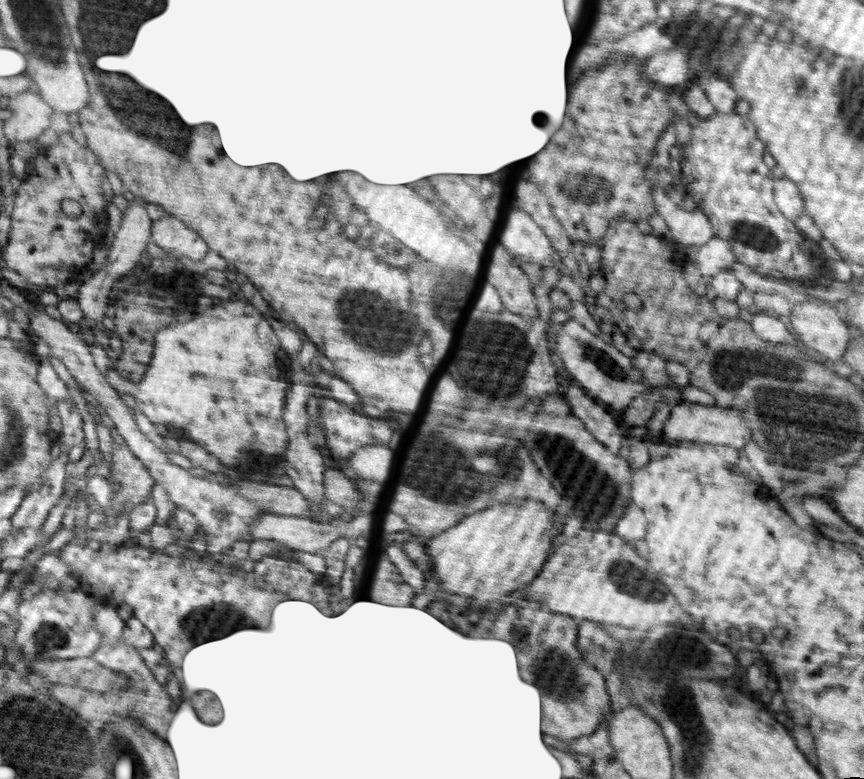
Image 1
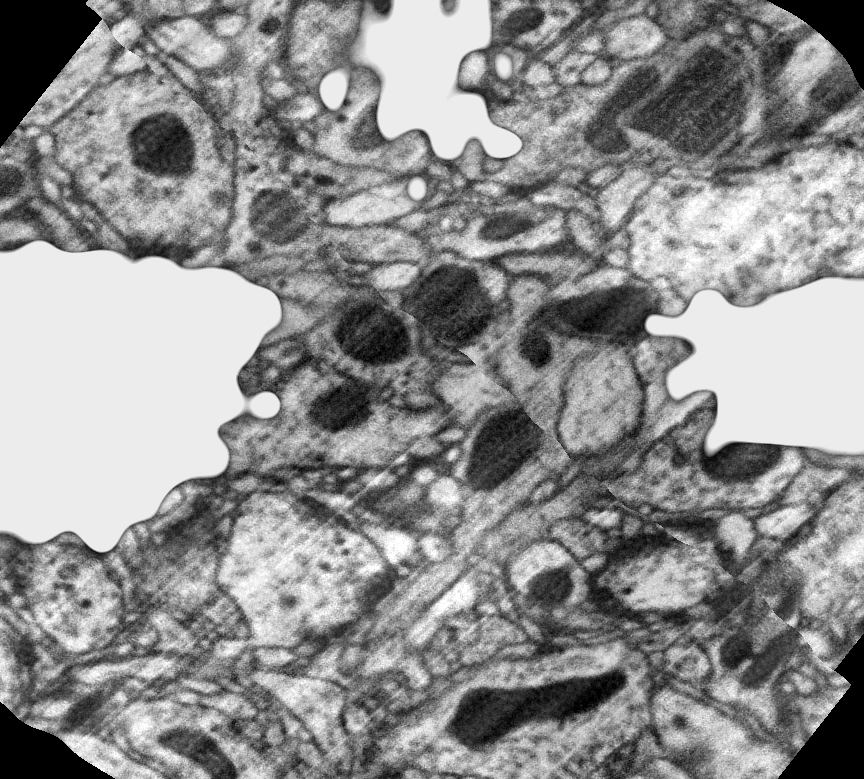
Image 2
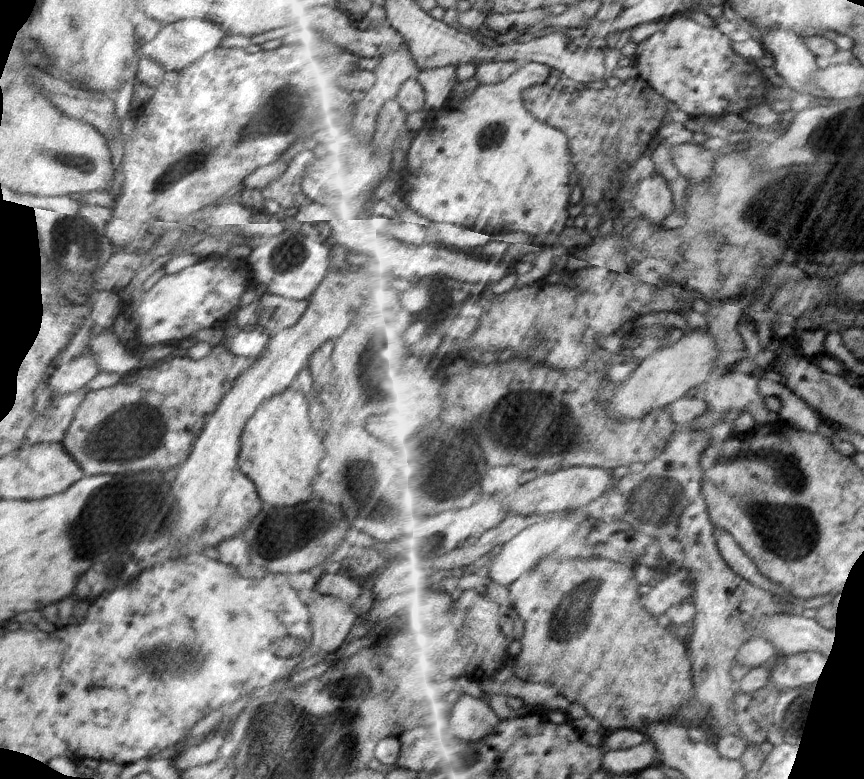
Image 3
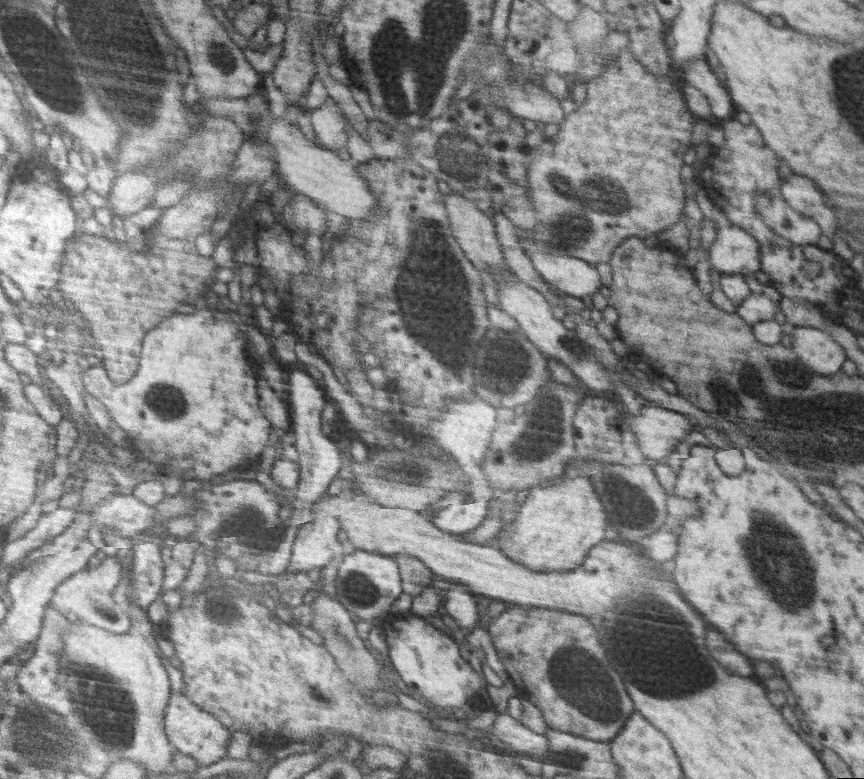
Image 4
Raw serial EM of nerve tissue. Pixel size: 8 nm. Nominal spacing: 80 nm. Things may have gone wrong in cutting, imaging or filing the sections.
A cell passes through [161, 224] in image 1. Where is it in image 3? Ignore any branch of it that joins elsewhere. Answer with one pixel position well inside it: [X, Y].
[652, 196]

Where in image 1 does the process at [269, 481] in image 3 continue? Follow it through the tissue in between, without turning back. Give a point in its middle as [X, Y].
[498, 550]

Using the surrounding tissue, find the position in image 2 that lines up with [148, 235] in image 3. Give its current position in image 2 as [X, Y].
[674, 652]

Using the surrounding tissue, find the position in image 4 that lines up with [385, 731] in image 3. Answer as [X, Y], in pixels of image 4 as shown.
[752, 342]

